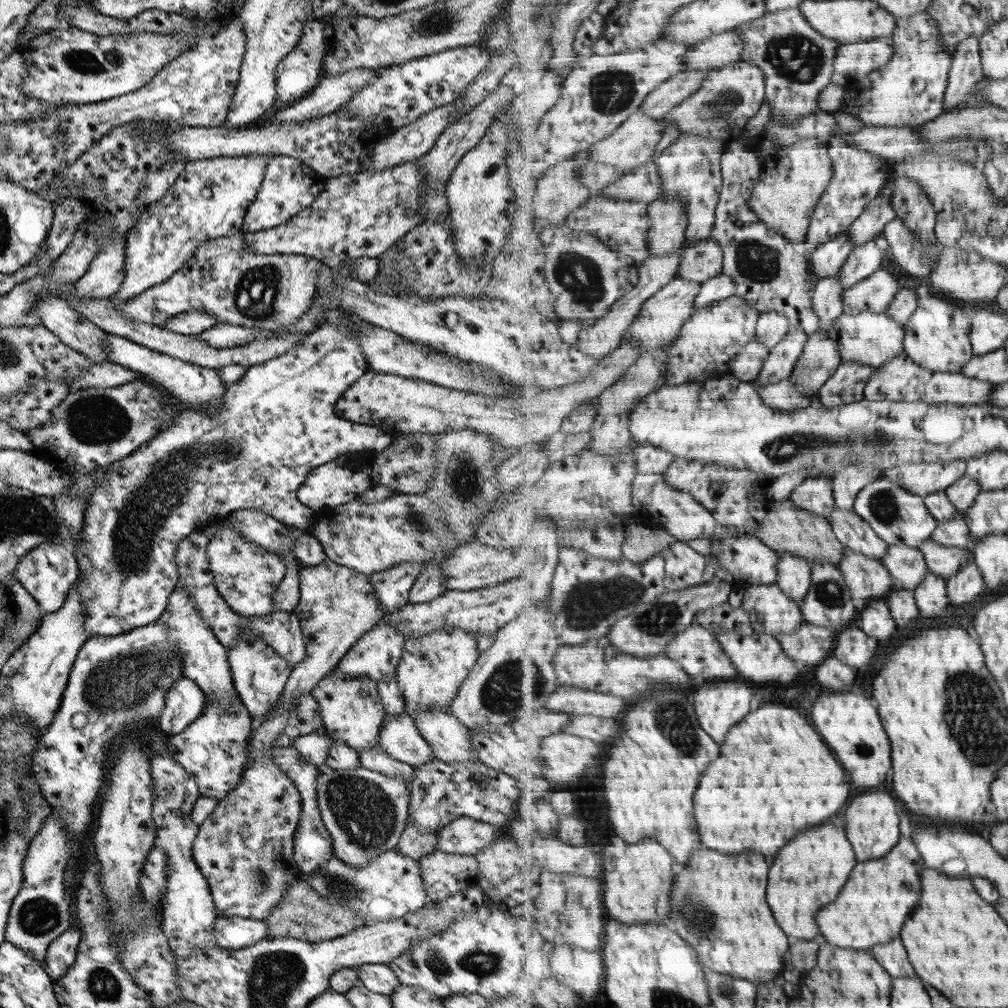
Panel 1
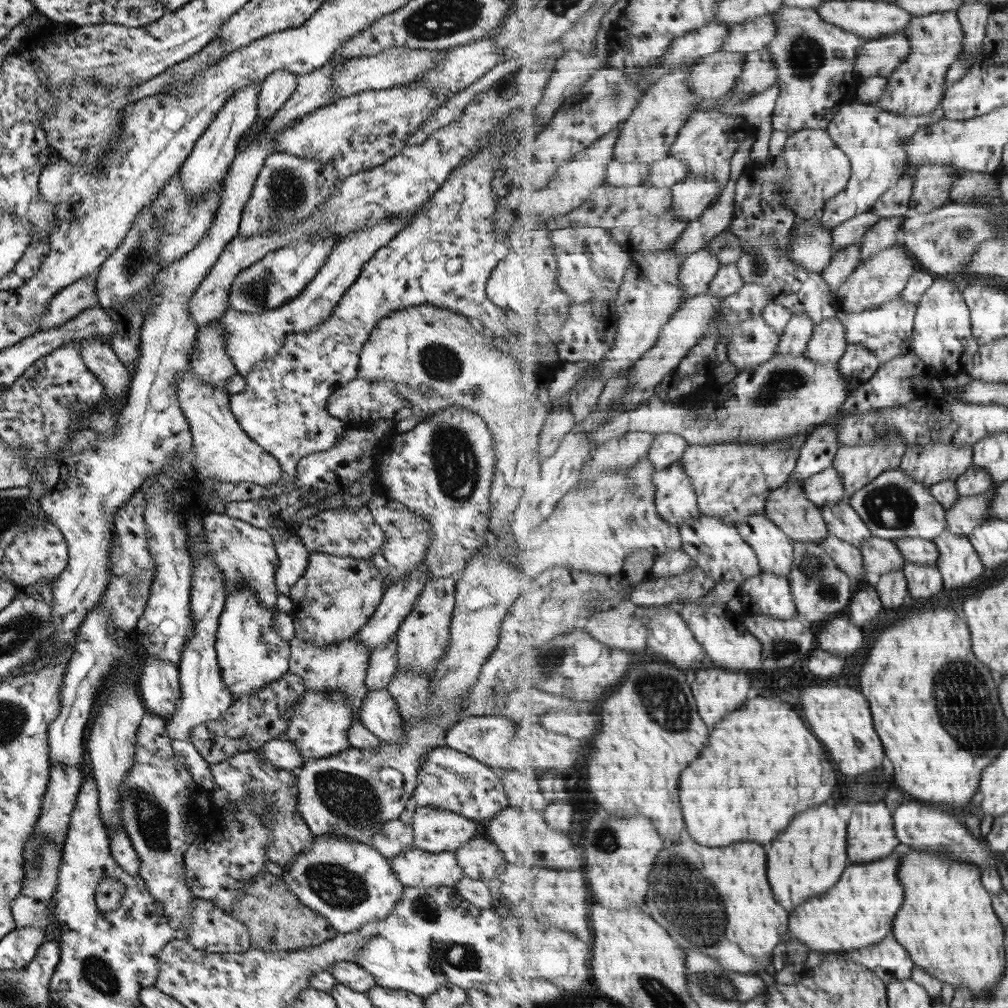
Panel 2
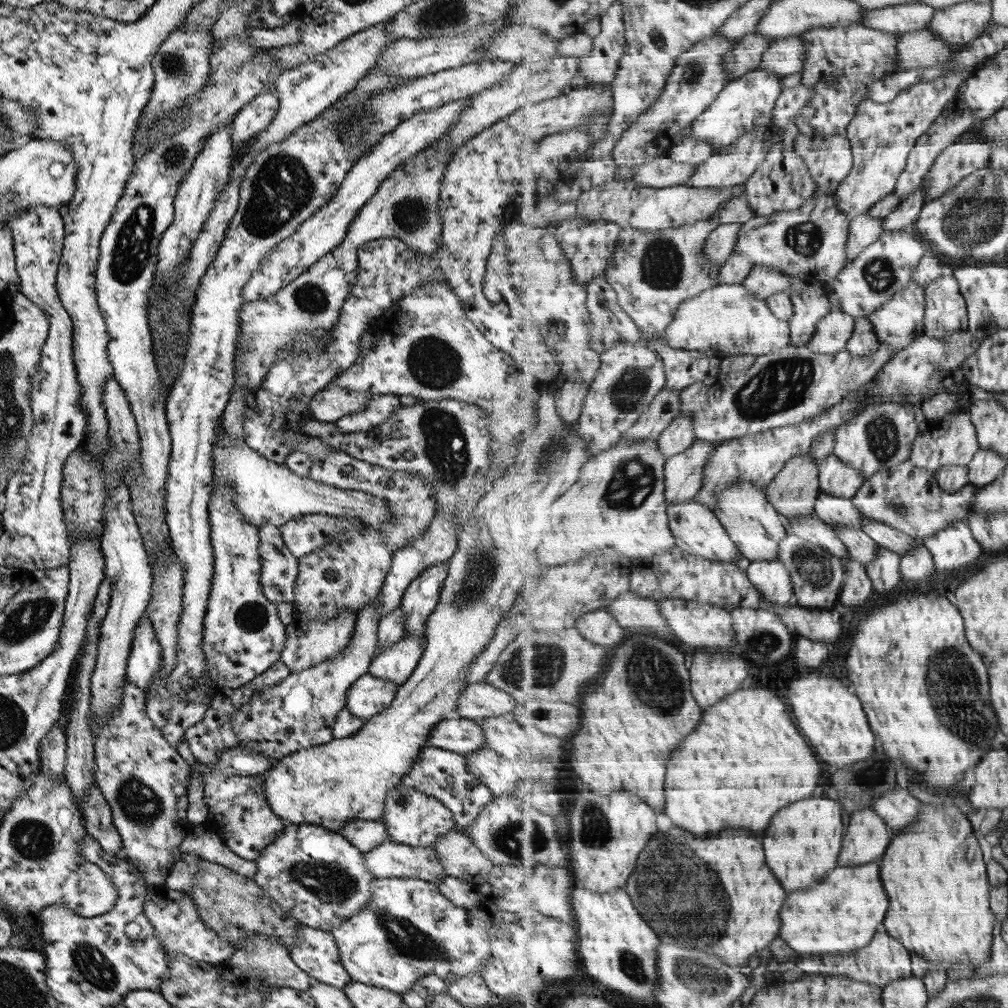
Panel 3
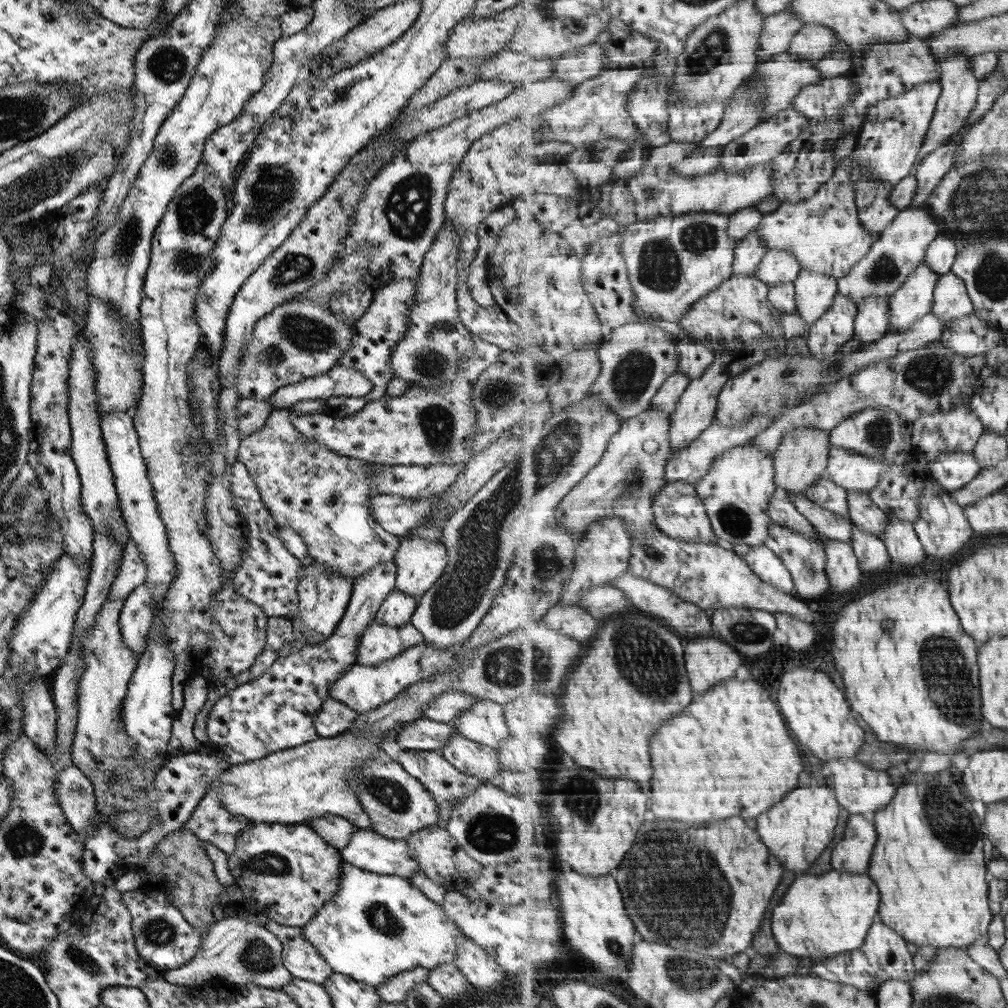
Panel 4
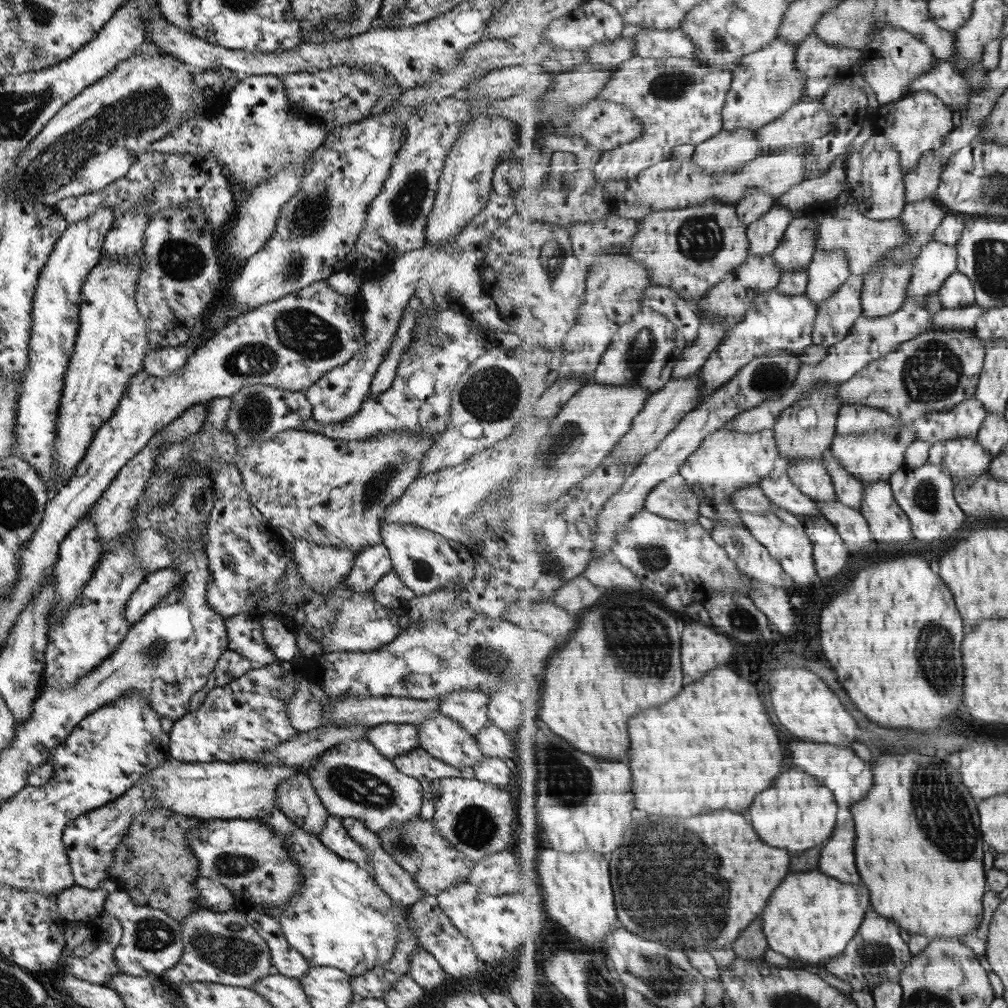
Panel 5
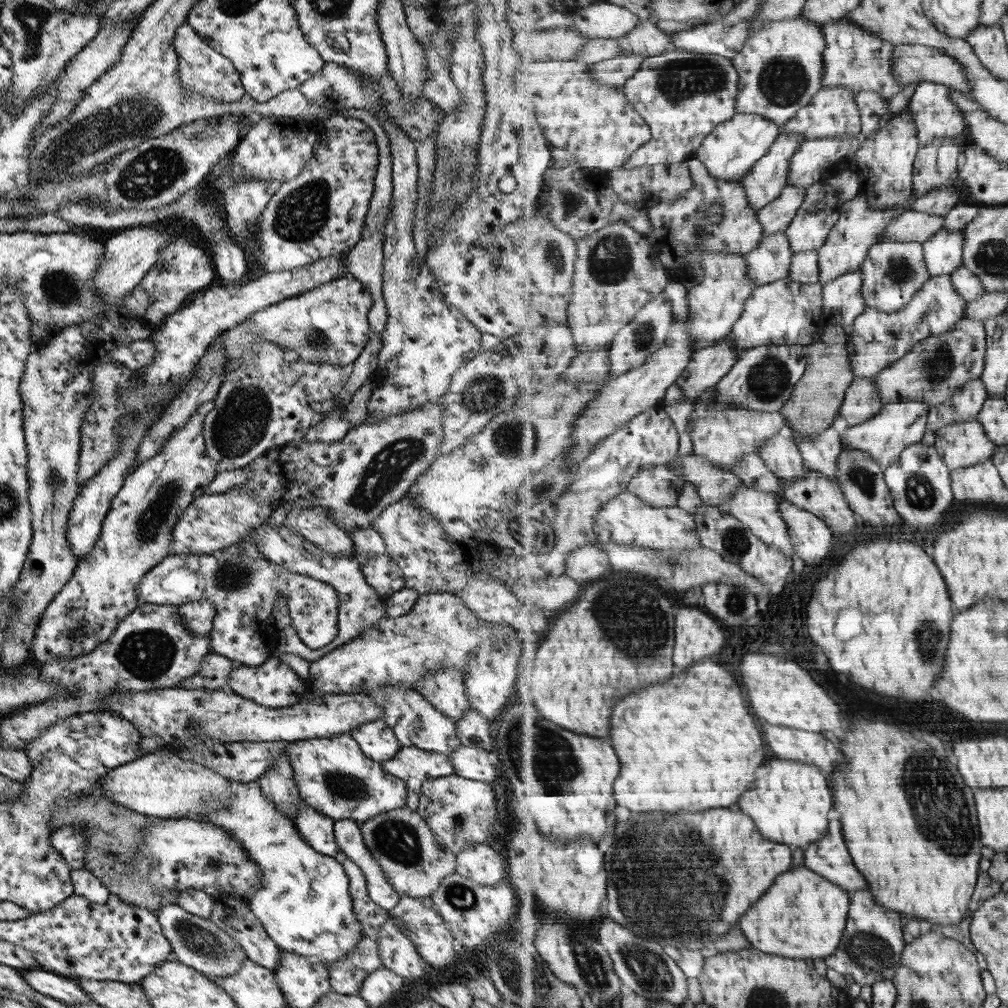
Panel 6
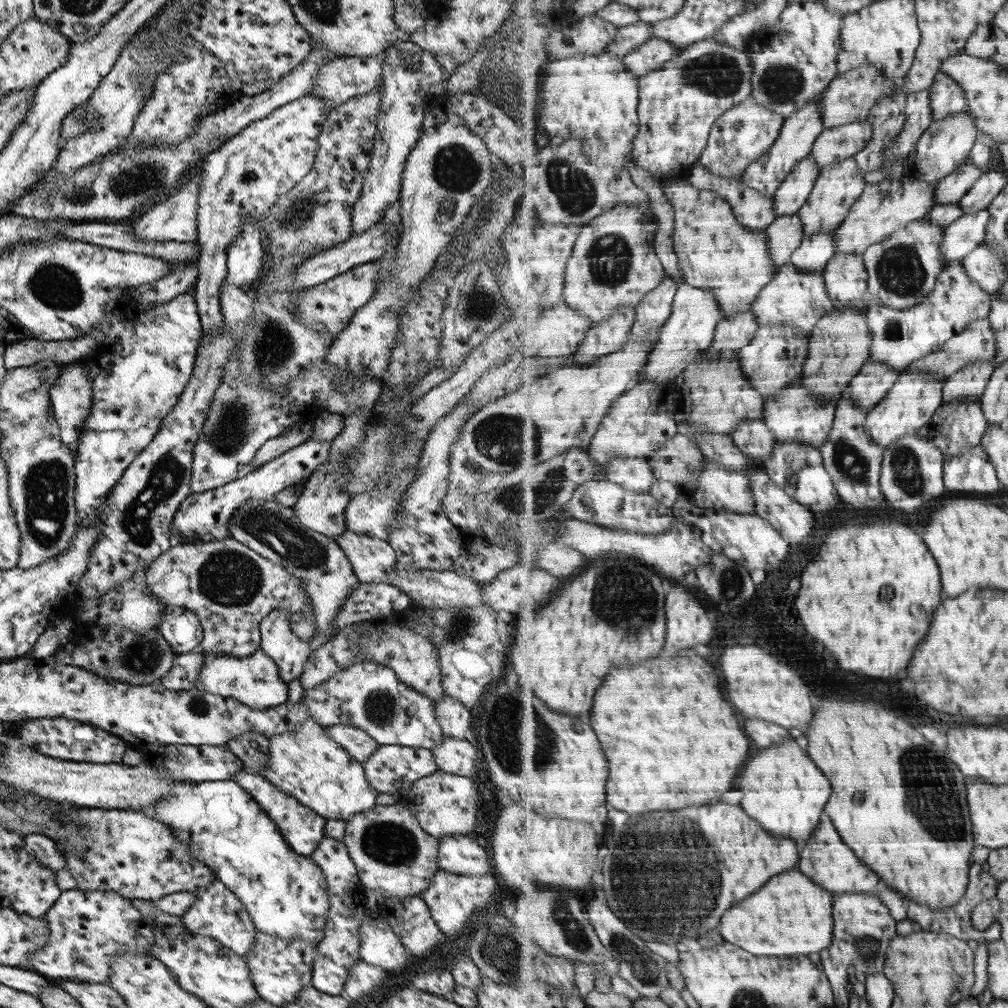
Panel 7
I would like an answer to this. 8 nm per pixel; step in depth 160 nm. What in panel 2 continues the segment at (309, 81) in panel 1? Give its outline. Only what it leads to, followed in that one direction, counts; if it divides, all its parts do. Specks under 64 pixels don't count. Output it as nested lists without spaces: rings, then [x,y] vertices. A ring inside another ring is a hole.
[[[277,70],[265,76],[257,94],[256,118],[263,120],[278,111],[293,94],[297,74],[286,70]]]

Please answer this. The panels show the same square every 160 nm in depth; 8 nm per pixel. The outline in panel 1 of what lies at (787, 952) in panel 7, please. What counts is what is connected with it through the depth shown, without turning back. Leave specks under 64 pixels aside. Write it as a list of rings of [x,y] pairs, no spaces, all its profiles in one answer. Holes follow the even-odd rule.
[[[899,798],[897,801],[898,813],[902,817],[899,844],[883,858],[859,862],[843,890],[843,896],[838,896],[835,903],[818,912],[817,922],[823,932],[823,942],[858,950],[871,950],[876,945],[893,942],[901,938],[907,920],[922,903],[922,870],[926,861],[914,843],[911,816],[903,810],[904,802]]]

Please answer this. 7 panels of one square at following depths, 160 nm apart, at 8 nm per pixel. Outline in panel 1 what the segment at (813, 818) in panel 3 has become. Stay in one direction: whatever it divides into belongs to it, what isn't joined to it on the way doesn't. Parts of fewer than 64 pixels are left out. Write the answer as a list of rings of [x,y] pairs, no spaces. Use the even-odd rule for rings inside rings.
[[[835,820],[809,828],[787,848],[781,848],[774,861],[769,861],[771,868],[767,878],[767,904],[773,909],[781,930],[793,940],[822,941],[823,932],[817,922],[818,912],[835,903],[837,894],[843,890],[859,863],[854,845],[851,846],[847,840],[845,830],[837,828]]]

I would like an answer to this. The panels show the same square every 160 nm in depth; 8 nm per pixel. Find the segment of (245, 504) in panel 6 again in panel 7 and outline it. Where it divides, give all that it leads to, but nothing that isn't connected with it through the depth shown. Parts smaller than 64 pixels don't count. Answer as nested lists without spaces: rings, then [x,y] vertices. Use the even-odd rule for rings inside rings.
[[[308,438],[299,446],[283,452],[280,456],[252,470],[242,478],[236,478],[212,490],[190,494],[175,509],[170,522],[171,534],[176,538],[177,543],[198,543],[230,537],[227,523],[237,507],[245,504],[249,498],[259,500],[259,502],[273,501],[275,494],[283,488],[304,482],[317,466],[327,460],[331,444],[333,444],[333,440],[327,442]]]

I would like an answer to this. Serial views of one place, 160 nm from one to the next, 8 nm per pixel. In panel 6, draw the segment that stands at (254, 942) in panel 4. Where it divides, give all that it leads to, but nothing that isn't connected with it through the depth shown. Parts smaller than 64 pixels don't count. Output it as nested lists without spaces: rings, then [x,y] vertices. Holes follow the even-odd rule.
[[[175,904],[157,908],[154,914],[163,937],[171,945],[170,952],[173,952],[181,964],[187,965],[202,976],[227,978],[235,974],[241,968],[242,962],[247,960],[241,947],[235,945],[229,935],[225,935],[223,930],[215,927],[213,923],[207,921],[207,918],[191,915]]]

